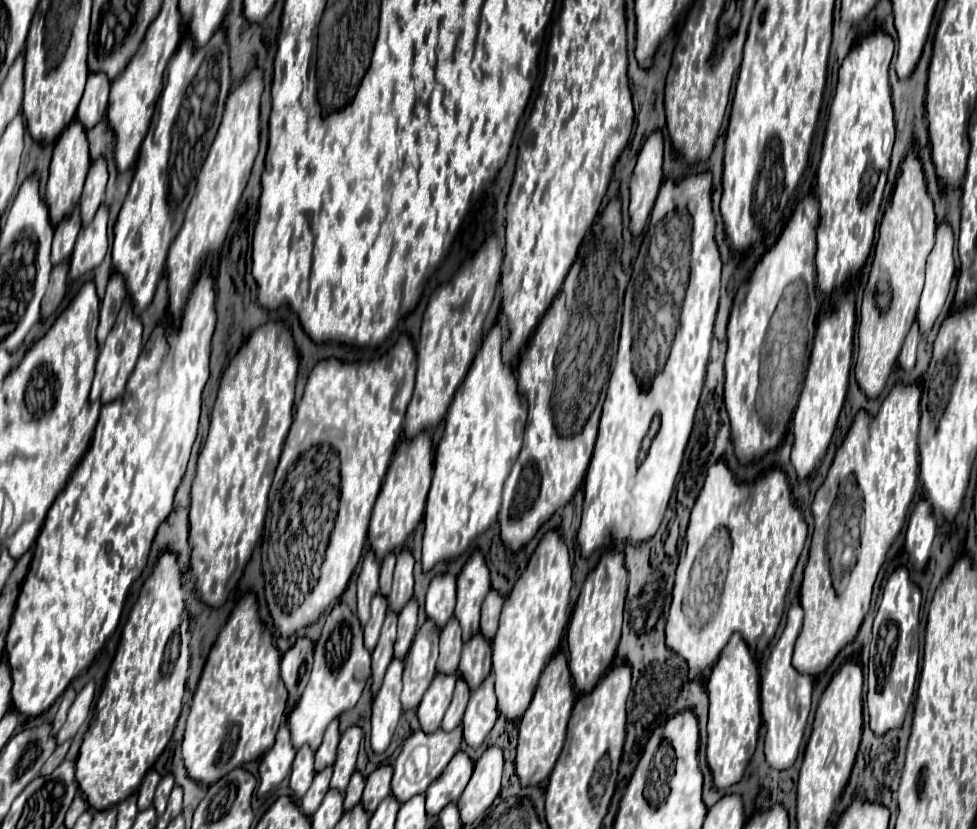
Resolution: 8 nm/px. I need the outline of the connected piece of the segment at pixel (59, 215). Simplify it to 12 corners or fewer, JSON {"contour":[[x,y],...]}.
{"contour":[[85,127],[59,135],[45,199],[53,225],[79,203],[89,163]]}

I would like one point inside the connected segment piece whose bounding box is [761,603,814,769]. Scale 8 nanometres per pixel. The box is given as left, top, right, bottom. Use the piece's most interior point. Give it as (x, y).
(785, 720)

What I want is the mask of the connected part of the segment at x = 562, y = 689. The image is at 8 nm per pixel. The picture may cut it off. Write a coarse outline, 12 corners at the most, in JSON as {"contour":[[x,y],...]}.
{"contour":[[567,657],[543,669],[519,719],[521,785],[547,781],[575,703]]}

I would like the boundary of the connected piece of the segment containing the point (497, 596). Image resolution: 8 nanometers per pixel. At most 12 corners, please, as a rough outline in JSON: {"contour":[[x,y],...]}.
{"contour":[[497,589],[487,593],[481,607],[481,633],[493,639],[503,607]]}

